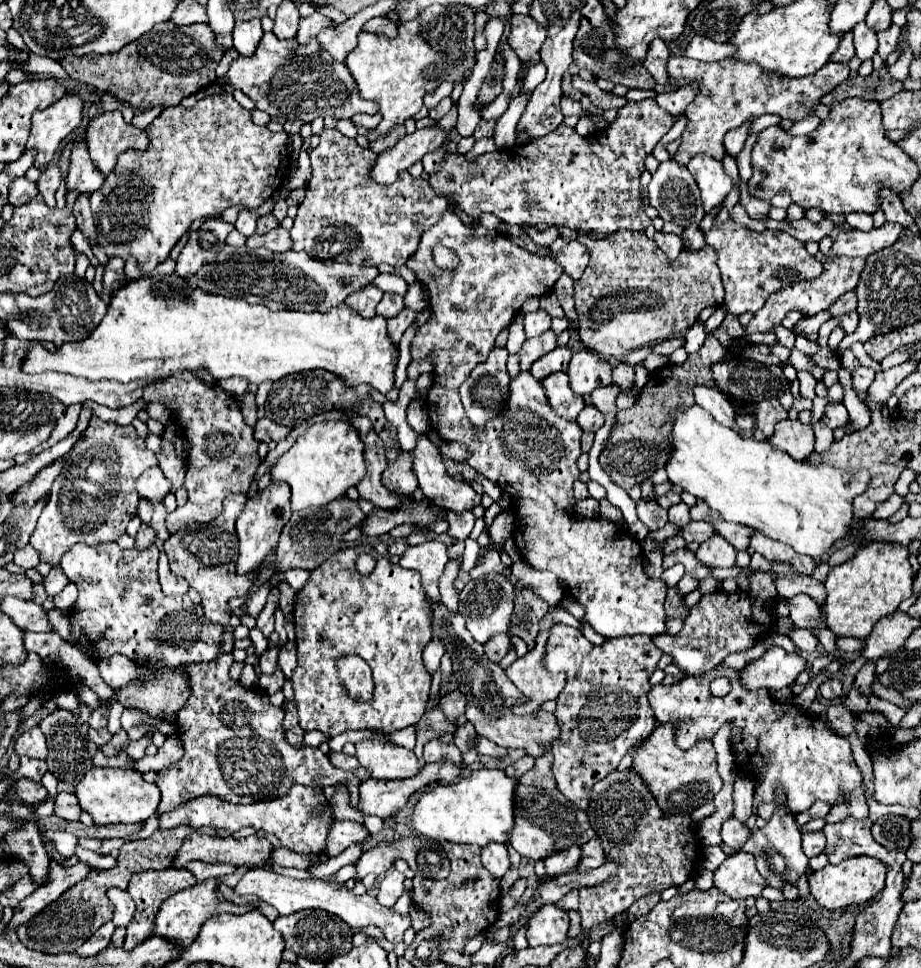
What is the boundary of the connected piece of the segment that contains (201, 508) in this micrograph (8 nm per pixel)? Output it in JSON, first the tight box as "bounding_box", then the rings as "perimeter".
{"bounding_box":[143,371,259,533],"perimeter":[[[185,371],[167,381],[149,385],[143,393],[145,401],[159,401],[167,405],[175,415],[185,437],[191,441],[187,457],[185,487],[189,499],[183,507],[177,507],[167,515],[169,533],[177,533],[193,523],[209,523],[221,513],[221,503],[231,493],[247,493],[253,475],[259,467],[257,441],[253,439],[253,427],[249,427],[239,411],[233,395],[223,391],[219,385],[203,385],[193,373]]]}

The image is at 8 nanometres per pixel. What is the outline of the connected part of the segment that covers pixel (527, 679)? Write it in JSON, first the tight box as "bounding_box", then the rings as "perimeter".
{"bounding_box":[505,629,565,713],"perimeter":[[[541,629],[537,637],[535,649],[531,649],[525,657],[511,663],[511,667],[505,671],[509,679],[515,683],[515,687],[529,699],[525,705],[517,705],[513,711],[519,713],[531,713],[539,709],[545,701],[557,699],[561,689],[565,687],[565,673],[551,675],[545,669],[543,657],[545,657],[545,645],[549,639],[549,629]]]}

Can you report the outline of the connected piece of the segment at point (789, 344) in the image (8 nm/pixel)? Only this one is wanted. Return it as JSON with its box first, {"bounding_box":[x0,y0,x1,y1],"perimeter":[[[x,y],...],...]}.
{"bounding_box":[774,325,796,350],"perimeter":[[[778,325],[774,329],[774,333],[776,334],[776,336],[778,338],[779,344],[781,344],[791,350],[794,348],[796,335],[794,335],[791,330],[786,329],[782,325]]]}

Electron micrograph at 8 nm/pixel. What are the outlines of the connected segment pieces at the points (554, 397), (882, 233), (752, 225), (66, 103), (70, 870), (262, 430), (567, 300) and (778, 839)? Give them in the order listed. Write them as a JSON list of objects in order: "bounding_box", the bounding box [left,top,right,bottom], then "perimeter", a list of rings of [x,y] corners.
[{"bounding_box":[541,373,585,419],"perimeter":[[[567,373],[549,375],[549,379],[543,379],[541,383],[545,387],[545,393],[553,411],[565,419],[577,419],[585,403],[583,403],[583,397],[573,393],[573,389],[569,387]]]},{"bounding_box":[814,223,903,262],"perimeter":[[[885,223],[879,229],[871,229],[867,233],[863,231],[841,231],[837,235],[837,239],[833,241],[833,247],[829,254],[823,255],[818,252],[814,255],[816,260],[823,262],[827,257],[833,255],[845,255],[845,257],[869,257],[871,253],[877,253],[881,249],[887,249],[891,245],[895,245],[895,241],[899,239],[903,227],[901,225],[893,225],[893,223]]]},{"bounding_box":[729,203,767,231],"perimeter":[[[737,203],[737,205],[729,211],[729,215],[731,215],[733,221],[739,221],[741,225],[745,225],[745,227],[749,227],[749,229],[757,229],[757,231],[765,231],[765,229],[767,229],[763,221],[753,221],[753,219],[747,215],[747,211],[745,211],[745,207],[743,207],[741,203]]]},{"bounding_box":[27,91,83,167],"perimeter":[[[69,91],[51,107],[33,113],[27,149],[37,149],[35,167],[47,167],[53,161],[61,141],[79,127],[83,117],[81,111],[83,99],[77,93]]]},{"bounding_box":[5,861,91,931],"perimeter":[[[51,861],[49,881],[45,885],[41,885],[39,889],[35,889],[29,897],[25,897],[15,907],[15,915],[5,931],[15,929],[17,923],[27,923],[37,911],[45,909],[49,903],[59,899],[67,889],[71,889],[79,881],[87,879],[89,873],[91,873],[91,865],[87,865],[87,863],[77,863],[73,867],[61,867],[57,861]]]},{"bounding_box":[254,417,291,443],"perimeter":[[[264,417],[254,426],[254,438],[259,442],[269,443],[271,440],[278,442],[287,437],[291,429],[279,425],[269,418]]]},{"bounding_box":[553,275,577,329],"perimeter":[[[561,275],[559,281],[553,287],[553,293],[561,301],[561,307],[565,311],[565,319],[569,321],[569,329],[577,329],[577,313],[575,313],[575,303],[573,303],[573,281],[569,275]]]},{"bounding_box":[745,789,807,889],"perimeter":[[[779,789],[775,793],[775,803],[779,805],[779,809],[773,813],[773,817],[767,821],[767,825],[759,831],[755,831],[751,835],[751,839],[745,843],[745,849],[747,853],[755,855],[757,859],[757,869],[759,873],[769,879],[769,885],[775,887],[775,889],[781,889],[785,883],[797,883],[797,879],[807,871],[807,855],[803,853],[801,849],[801,831],[795,823],[795,817],[789,815],[789,811],[785,811],[785,791]]]}]

